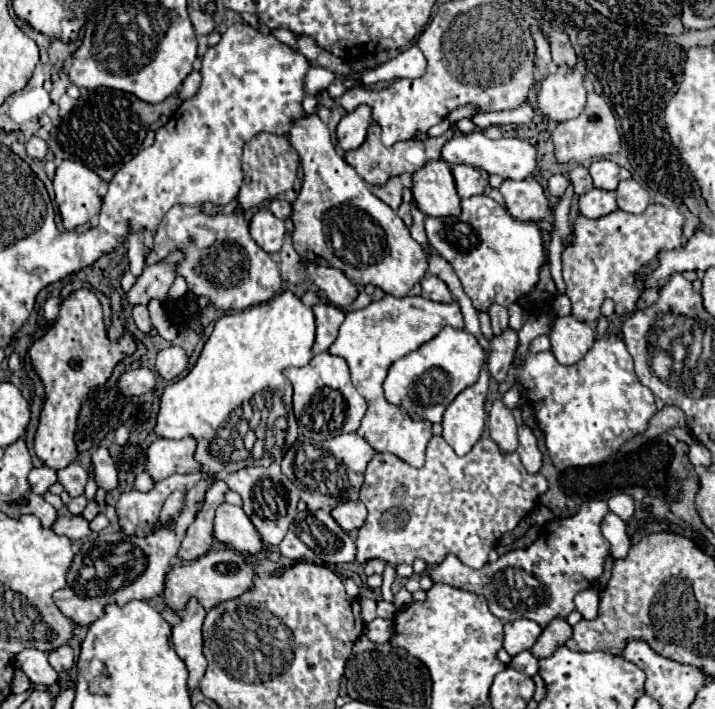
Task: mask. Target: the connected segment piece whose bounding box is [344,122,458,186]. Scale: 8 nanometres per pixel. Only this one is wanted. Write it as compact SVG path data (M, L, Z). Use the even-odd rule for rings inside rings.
M374 122L370 128L368 128L368 136L364 140L364 144L358 148L358 150L350 150L346 152L346 162L372 186L376 184L384 184L388 178L392 176L400 176L404 172L416 172L418 168L422 168L426 162L430 160L438 160L440 158L440 150L442 150L442 144L446 144L446 140L450 140L452 136L457 132L457 129L450 128L444 136L428 138L428 140L410 139L407 141L396 142L394 146L384 146L382 140L380 140L380 132L382 128Z

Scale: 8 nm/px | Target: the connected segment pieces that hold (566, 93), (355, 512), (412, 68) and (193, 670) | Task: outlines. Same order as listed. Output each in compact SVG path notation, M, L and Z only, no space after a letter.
M560 66L556 74L550 74L542 82L538 104L542 114L554 122L564 122L578 116L586 106L582 72L578 68Z
M356 500L356 502L342 502L336 510L332 510L332 518L346 532L358 530L364 524L366 516L368 516L368 510L366 510L366 506L360 500Z
M414 44L408 50L400 52L398 56L394 56L392 60L388 60L386 64L374 68L374 70L366 70L360 74L364 84L374 84L374 82L390 82L390 80L398 80L398 78L418 78L426 72L426 58L420 52L420 48Z
M190 600L180 626L172 628L172 644L176 654L186 664L188 670L188 690L194 692L206 672L206 658L202 654L202 622L206 610L196 602Z

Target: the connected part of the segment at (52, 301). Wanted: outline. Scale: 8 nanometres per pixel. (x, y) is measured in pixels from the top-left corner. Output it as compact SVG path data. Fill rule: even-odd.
M48 298L48 300L46 300L46 304L44 304L44 318L46 318L50 324L58 318L58 308L60 308L58 298Z

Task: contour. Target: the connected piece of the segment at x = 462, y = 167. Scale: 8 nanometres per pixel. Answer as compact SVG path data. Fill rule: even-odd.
M454 164L452 176L456 182L456 190L460 198L470 198L476 194L484 194L488 188L488 182L482 178L478 168L470 168L468 164Z

